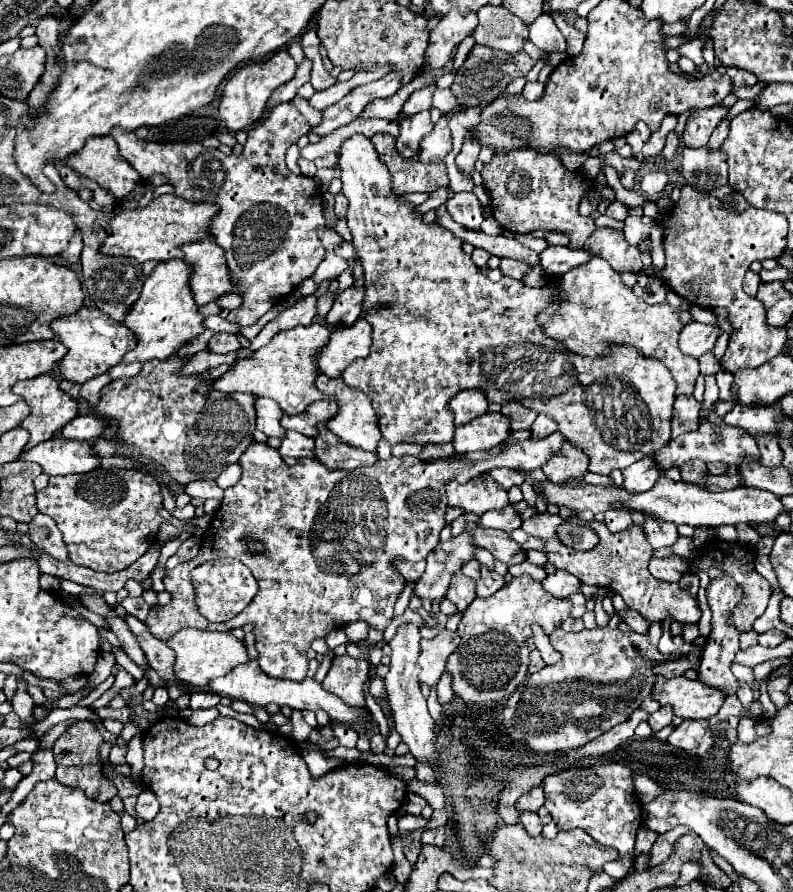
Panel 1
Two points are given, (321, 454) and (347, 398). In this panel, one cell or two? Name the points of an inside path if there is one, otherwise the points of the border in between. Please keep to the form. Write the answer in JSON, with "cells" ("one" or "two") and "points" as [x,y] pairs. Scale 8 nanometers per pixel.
{"cells":"two","points":[[326,425],[328,427],[328,430],[331,430],[337,437],[340,437],[345,443],[351,444],[353,447],[368,452],[376,453]]}

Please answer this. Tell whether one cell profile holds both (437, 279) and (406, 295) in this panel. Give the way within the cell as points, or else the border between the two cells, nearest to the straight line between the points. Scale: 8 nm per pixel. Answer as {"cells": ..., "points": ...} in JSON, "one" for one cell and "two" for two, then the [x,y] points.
{"cells":"one","points":[[419,267],[409,275]]}

